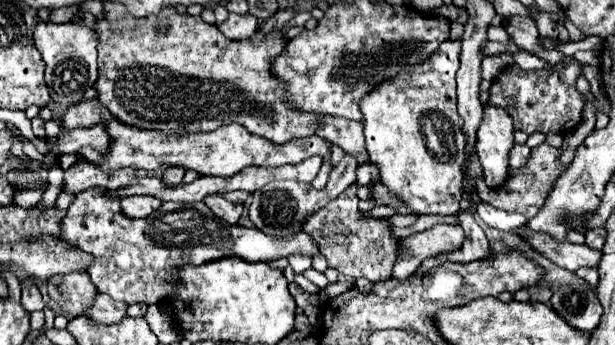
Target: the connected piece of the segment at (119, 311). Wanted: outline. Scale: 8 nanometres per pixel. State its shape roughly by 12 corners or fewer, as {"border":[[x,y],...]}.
{"border":[[97,294],[87,310],[99,324],[119,324],[127,304]]}

